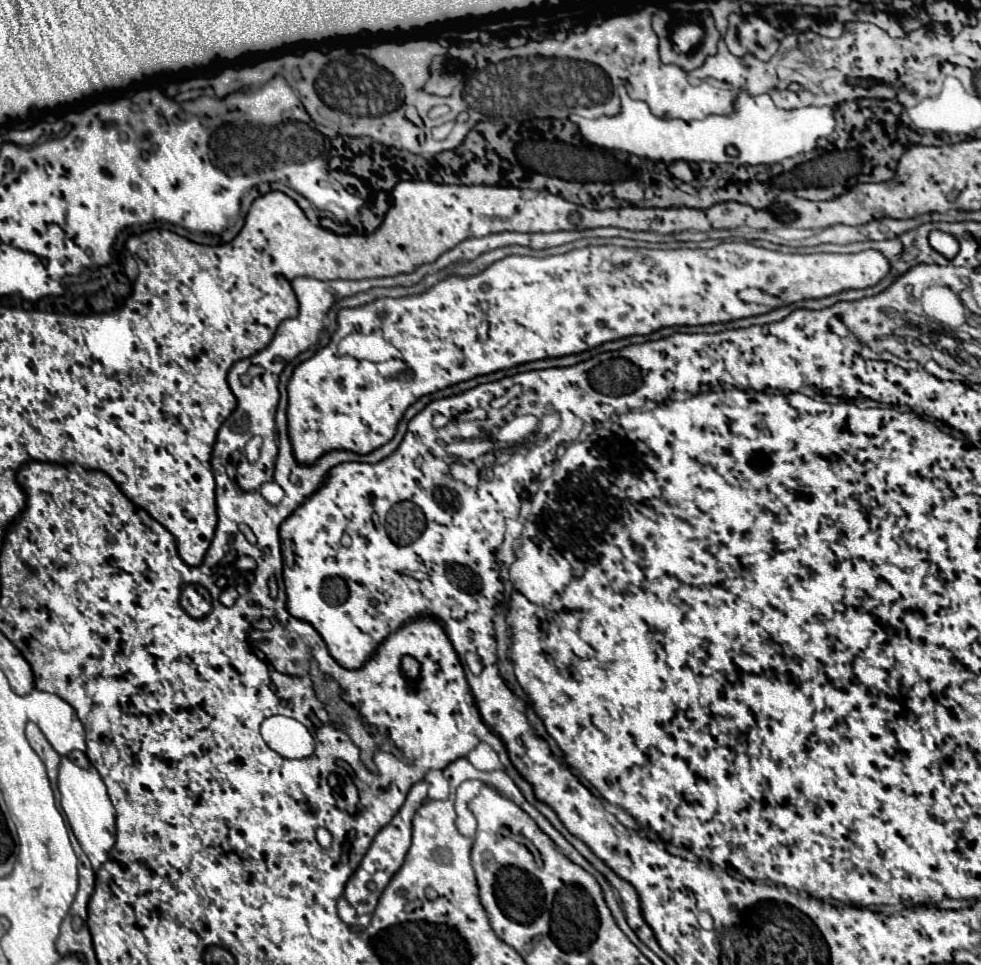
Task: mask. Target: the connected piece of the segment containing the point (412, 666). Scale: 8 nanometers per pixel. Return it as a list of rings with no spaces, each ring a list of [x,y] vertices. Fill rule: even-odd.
[[[404,655],[402,661],[402,671],[404,671],[404,675],[406,675],[410,681],[416,681],[416,679],[418,679],[418,673],[420,673],[420,663],[418,663],[414,657],[410,657],[410,655]]]

